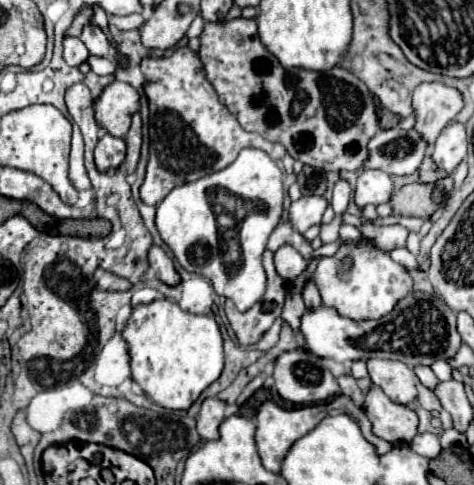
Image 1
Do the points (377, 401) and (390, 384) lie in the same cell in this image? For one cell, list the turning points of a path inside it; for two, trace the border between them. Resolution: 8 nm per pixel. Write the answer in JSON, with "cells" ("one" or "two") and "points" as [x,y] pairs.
{"cells":"two","points":[[372,385],[381,388],[381,390],[383,390],[383,392],[393,402],[409,406]]}

